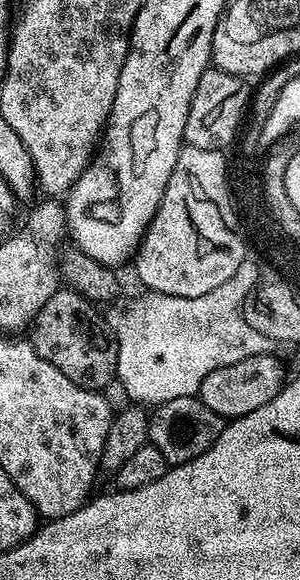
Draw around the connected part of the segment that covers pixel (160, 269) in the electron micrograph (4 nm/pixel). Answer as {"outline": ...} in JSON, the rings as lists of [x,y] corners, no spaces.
{"outline":[[[180,151],[164,199],[132,258],[132,266],[147,290],[195,297],[234,272],[243,250],[235,234],[222,177],[222,161],[215,153]]]}

